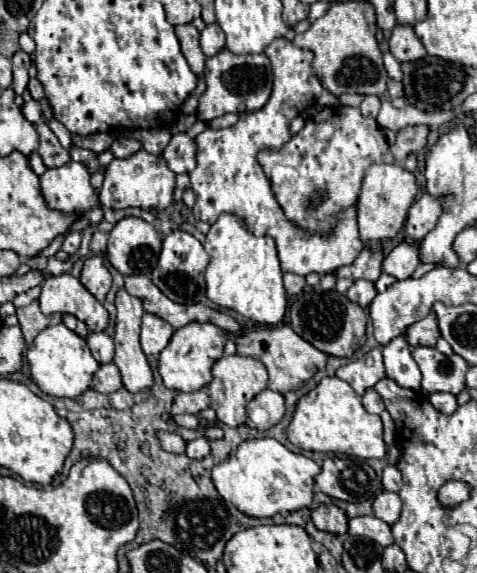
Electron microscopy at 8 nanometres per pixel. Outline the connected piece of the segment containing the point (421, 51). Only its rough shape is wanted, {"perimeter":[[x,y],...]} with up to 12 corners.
{"perimeter":[[395,26],[389,52],[399,62],[427,56],[411,26]]}

